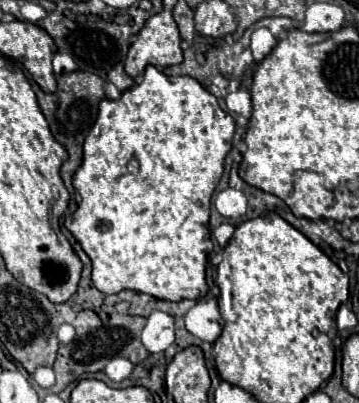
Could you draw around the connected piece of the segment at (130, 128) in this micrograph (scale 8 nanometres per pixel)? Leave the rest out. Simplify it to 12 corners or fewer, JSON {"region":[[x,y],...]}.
{"region":[[153,65],[63,223],[101,293],[207,295],[233,117]]}

